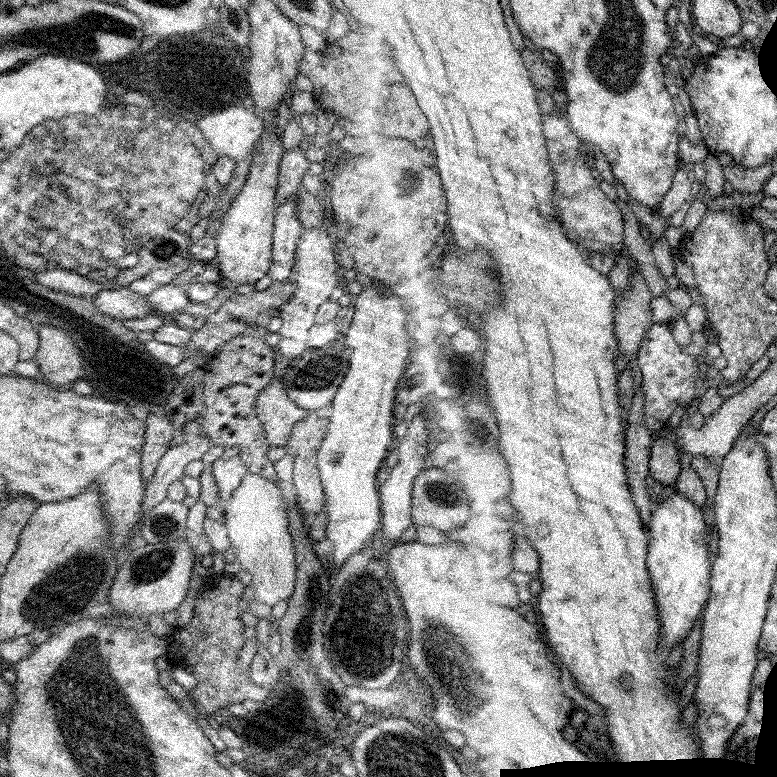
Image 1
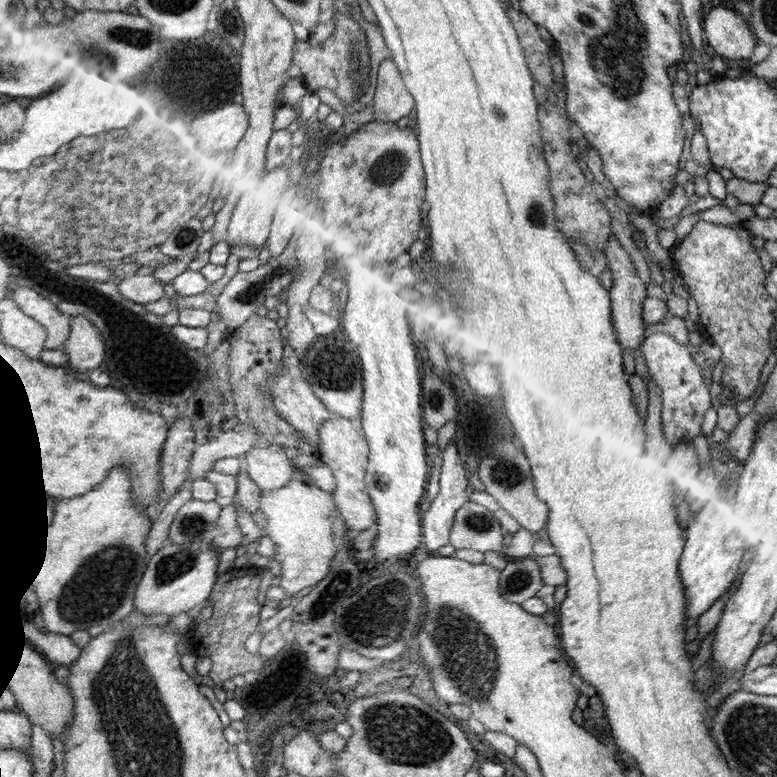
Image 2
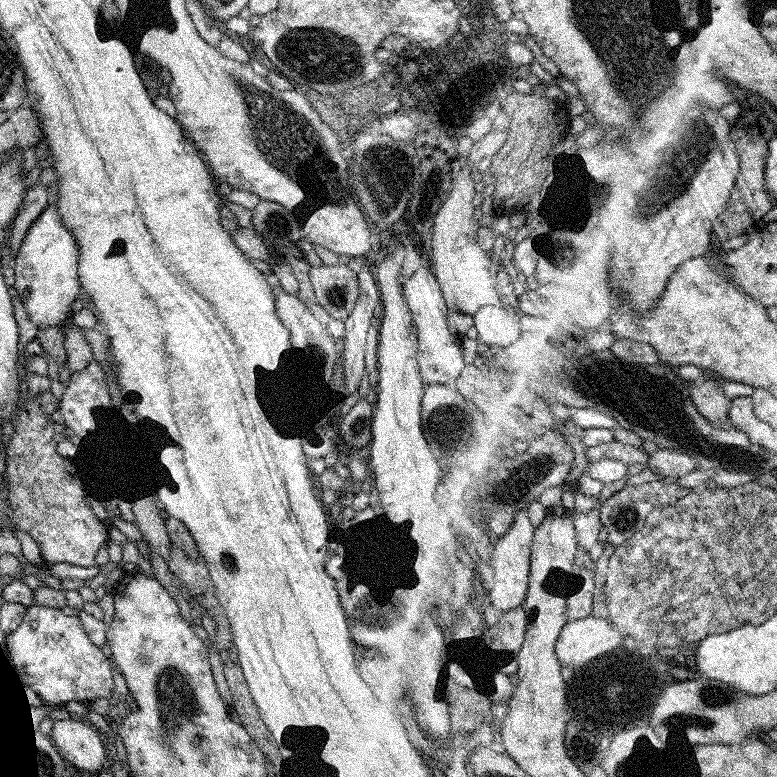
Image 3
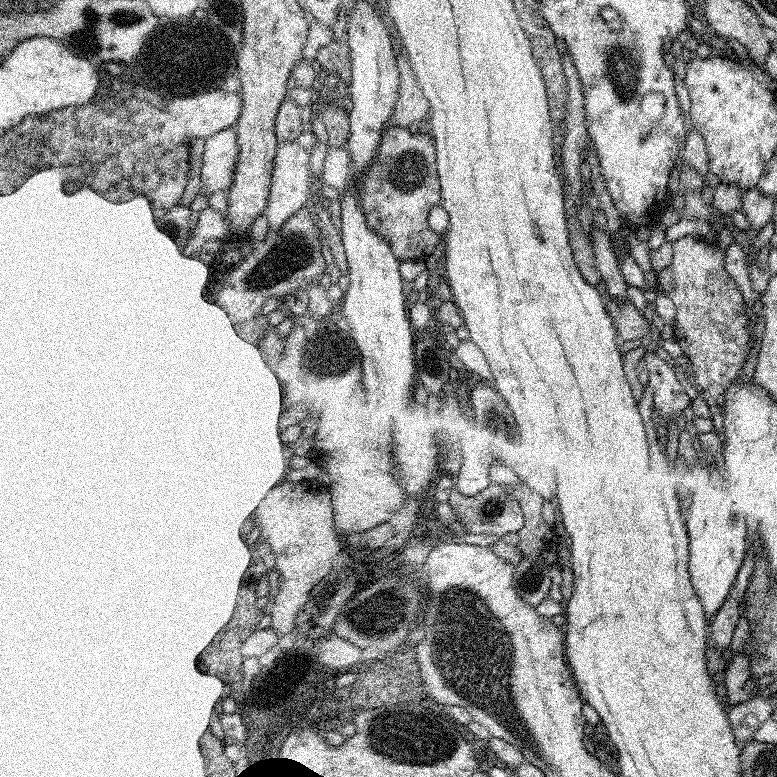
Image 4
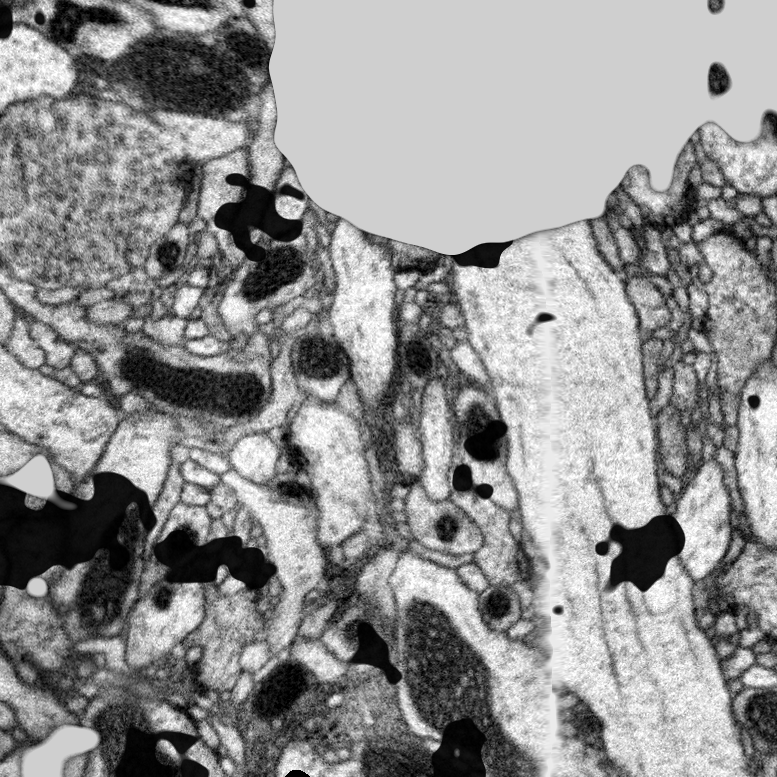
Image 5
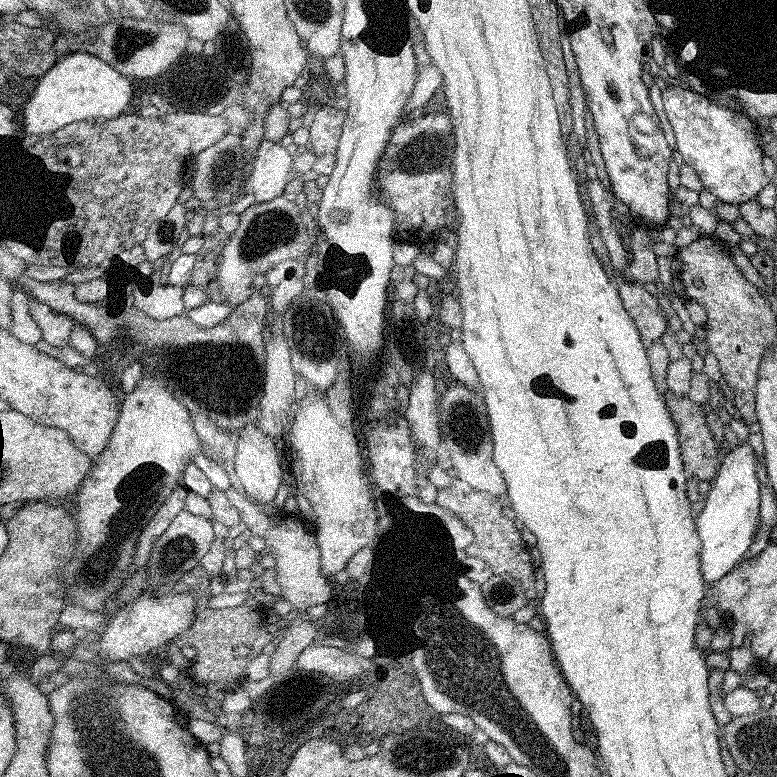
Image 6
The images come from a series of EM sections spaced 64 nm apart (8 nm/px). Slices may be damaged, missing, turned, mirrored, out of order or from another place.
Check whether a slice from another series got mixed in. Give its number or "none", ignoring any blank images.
none

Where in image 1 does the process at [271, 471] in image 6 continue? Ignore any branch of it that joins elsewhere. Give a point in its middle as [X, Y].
[229, 471]

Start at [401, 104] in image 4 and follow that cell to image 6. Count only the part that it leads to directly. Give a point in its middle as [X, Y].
[430, 81]

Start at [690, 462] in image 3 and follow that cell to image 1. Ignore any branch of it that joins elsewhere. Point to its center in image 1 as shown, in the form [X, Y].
[123, 304]

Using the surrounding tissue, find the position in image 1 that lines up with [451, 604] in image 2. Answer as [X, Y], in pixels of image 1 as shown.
[429, 606]

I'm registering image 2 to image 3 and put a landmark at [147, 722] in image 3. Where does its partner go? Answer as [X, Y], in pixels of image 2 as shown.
[653, 50]

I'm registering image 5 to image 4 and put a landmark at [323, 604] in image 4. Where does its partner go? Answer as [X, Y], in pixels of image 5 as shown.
[310, 616]

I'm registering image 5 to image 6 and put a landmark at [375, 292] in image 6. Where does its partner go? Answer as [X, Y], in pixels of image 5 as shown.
[380, 317]

